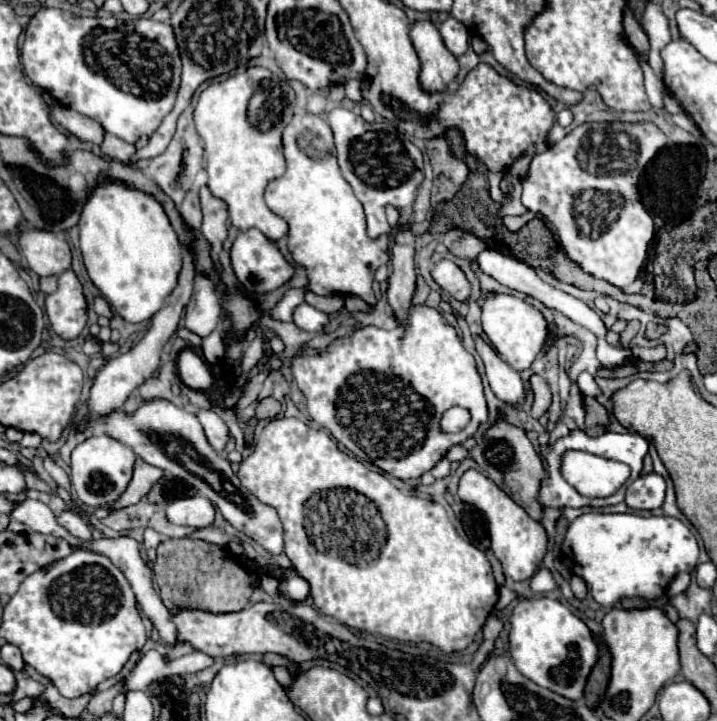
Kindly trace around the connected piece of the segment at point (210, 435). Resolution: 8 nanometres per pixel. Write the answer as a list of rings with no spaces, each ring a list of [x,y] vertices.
[[[201,410],[201,412],[197,412],[197,418],[199,418],[199,422],[201,422],[203,430],[205,430],[205,436],[211,442],[211,446],[217,452],[223,452],[227,442],[229,442],[229,428],[221,420],[221,416],[215,414],[213,410]]]

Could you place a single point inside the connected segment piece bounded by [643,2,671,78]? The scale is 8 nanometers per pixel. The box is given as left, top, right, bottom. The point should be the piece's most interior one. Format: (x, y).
(655, 24)

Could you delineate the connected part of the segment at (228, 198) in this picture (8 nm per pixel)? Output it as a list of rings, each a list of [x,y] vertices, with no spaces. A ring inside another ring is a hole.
[[[253,66],[205,88],[193,112],[197,134],[205,142],[209,190],[227,202],[233,226],[239,230],[259,228],[271,240],[279,240],[289,230],[287,222],[269,210],[263,192],[267,182],[285,170],[281,132],[291,120],[293,108],[291,86],[271,70]]]

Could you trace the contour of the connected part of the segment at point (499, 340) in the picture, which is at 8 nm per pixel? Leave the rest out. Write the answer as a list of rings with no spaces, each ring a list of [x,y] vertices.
[[[493,294],[487,296],[483,306],[483,332],[491,340],[491,346],[497,350],[497,354],[511,368],[521,372],[531,368],[533,360],[541,352],[547,338],[547,320],[541,316],[541,312],[537,312],[521,298],[507,294]]]

